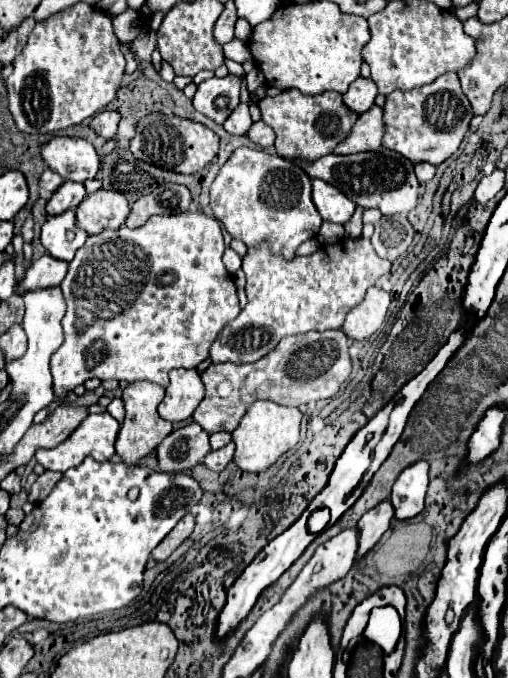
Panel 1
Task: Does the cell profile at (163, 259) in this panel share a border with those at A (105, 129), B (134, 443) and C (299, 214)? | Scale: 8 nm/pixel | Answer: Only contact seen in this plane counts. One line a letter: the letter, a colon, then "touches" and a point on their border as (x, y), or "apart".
A: apart
B: touches (149, 381)
C: touches (219, 221)

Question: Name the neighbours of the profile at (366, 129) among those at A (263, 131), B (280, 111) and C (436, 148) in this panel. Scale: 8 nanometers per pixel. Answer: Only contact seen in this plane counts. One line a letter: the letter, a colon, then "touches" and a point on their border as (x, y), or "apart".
A: apart
B: touches (347, 134)
C: touches (383, 129)

